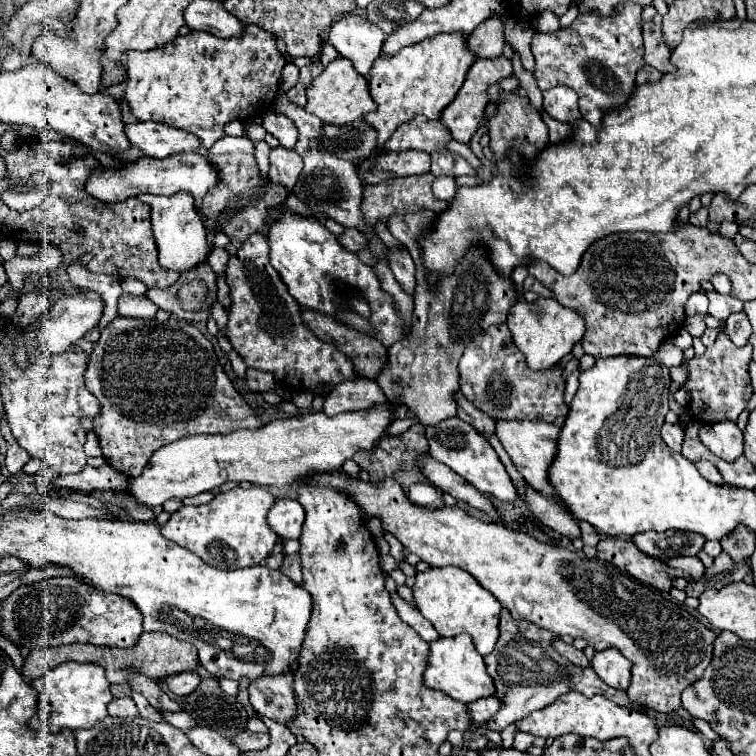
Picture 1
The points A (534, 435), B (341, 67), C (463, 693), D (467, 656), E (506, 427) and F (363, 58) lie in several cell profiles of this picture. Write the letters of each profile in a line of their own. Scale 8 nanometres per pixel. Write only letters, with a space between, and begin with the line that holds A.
A E
B
C D
F

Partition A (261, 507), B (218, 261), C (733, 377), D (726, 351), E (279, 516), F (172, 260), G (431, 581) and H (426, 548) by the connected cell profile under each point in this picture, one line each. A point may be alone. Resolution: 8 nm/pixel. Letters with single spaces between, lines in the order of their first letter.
A
B
C D
E
F
G
H

